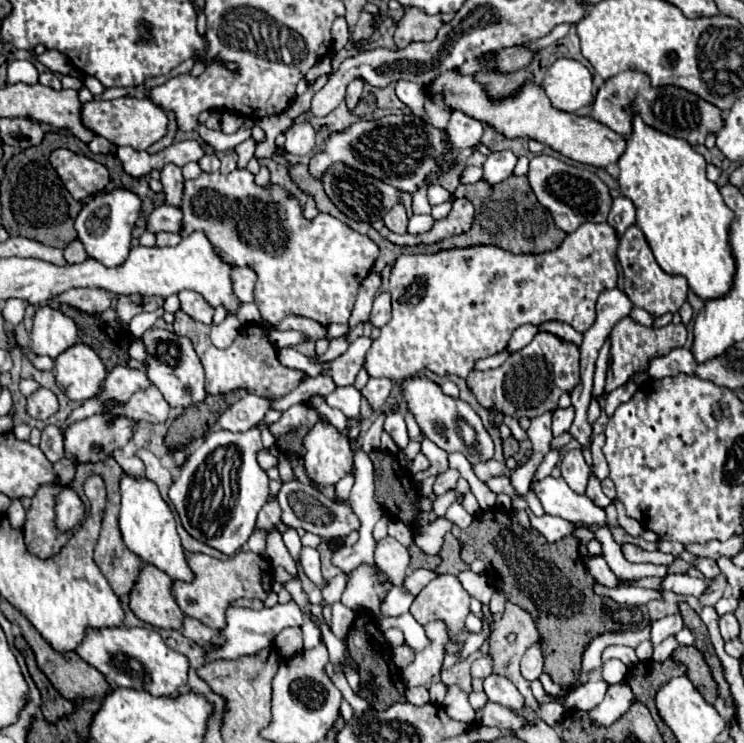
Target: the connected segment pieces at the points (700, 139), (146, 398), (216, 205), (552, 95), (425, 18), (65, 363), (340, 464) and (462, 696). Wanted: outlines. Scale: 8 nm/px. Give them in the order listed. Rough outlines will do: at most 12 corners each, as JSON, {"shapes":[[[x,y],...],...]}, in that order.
{"shapes":[[[626,70],[604,80],[590,118],[630,132],[634,108],[692,146],[718,132],[722,112],[678,86],[654,88]],[[153,384],[124,404],[108,402],[112,414],[164,422],[170,406]],[[246,168],[184,180],[182,238],[262,320],[346,324],[380,248]],[[560,58],[542,88],[554,108],[576,112],[592,100],[584,64]],[[408,8],[398,22],[394,42],[406,48],[412,42],[434,40],[438,30],[456,12],[430,16]],[[72,344],[54,360],[70,400],[94,398],[106,368],[90,346]],[[322,414],[304,438],[316,486],[352,470],[350,440]],[[448,686],[442,706],[448,716],[467,724],[475,721],[468,694]]]}

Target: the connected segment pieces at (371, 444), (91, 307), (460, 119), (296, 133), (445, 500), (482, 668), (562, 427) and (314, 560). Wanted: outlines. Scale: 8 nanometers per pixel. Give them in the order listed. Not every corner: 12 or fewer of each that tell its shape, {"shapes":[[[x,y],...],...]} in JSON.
{"shapes":[[[384,414],[374,420],[362,440],[362,449],[369,454],[379,448]],[[72,288],[58,296],[82,312],[98,314],[110,308],[102,288]],[[452,112],[446,126],[456,148],[480,144],[482,122]],[[310,122],[294,124],[286,132],[284,148],[306,156],[316,146]],[[448,492],[434,500],[436,516],[444,518],[446,510],[456,498],[456,492]],[[492,654],[474,660],[472,676],[484,678],[492,672]],[[574,406],[558,408],[552,418],[552,432],[560,436],[570,430]],[[302,548],[306,576],[324,586],[320,574],[320,556],[316,548]]]}

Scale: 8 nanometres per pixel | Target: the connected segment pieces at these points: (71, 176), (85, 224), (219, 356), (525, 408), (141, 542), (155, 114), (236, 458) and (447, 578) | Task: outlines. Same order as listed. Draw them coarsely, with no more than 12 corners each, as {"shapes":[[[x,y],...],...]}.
{"shapes":[[[60,148],[50,162],[74,200],[108,184],[106,166]],[[92,196],[76,216],[90,258],[118,266],[130,252],[140,198]],[[176,312],[206,370],[206,392],[280,398],[306,380],[282,366],[262,324],[220,350],[210,326]],[[548,332],[474,370],[478,402],[516,420],[556,408],[580,352]],[[124,472],[124,544],[172,580],[192,580],[172,510]],[[148,98],[90,100],[82,124],[146,150],[168,132]],[[260,430],[210,432],[170,486],[192,538],[236,554],[268,498]],[[456,576],[434,578],[410,614],[440,618],[454,636],[464,632],[470,594]]]}

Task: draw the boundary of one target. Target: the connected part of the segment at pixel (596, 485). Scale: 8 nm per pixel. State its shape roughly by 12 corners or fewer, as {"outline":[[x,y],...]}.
{"outline":[[590,472],[586,496],[606,508],[610,500],[600,488],[600,480]]}

